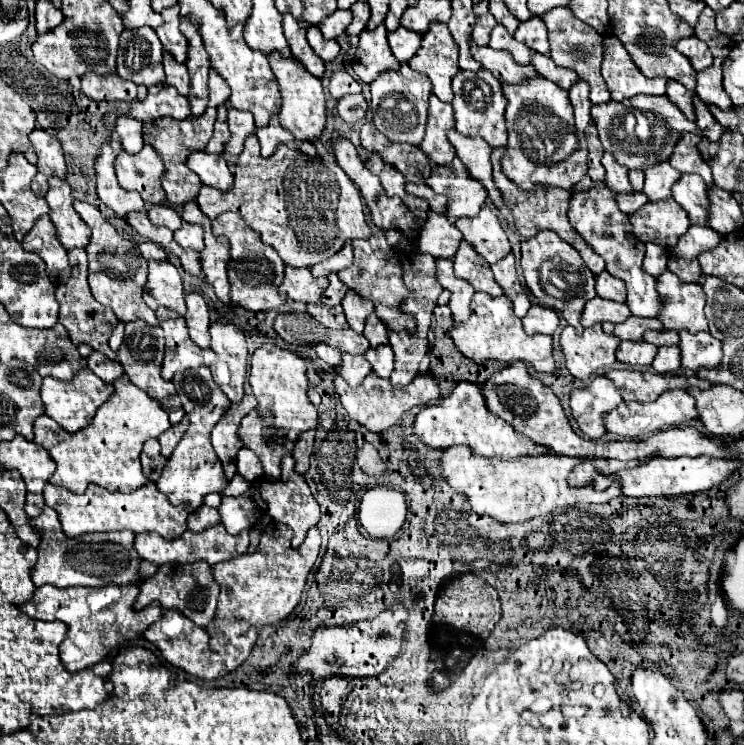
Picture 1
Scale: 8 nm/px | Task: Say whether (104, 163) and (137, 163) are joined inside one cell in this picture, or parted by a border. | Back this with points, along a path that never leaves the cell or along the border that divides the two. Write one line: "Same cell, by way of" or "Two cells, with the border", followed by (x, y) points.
Two cells, with the border (123, 149), (115, 157), (114, 162), (118, 184), (126, 190), (138, 192), (147, 207)

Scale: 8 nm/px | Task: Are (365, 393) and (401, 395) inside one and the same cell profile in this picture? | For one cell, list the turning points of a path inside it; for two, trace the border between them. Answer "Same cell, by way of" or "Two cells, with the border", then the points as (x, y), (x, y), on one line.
Same cell, by way of (381, 406)

